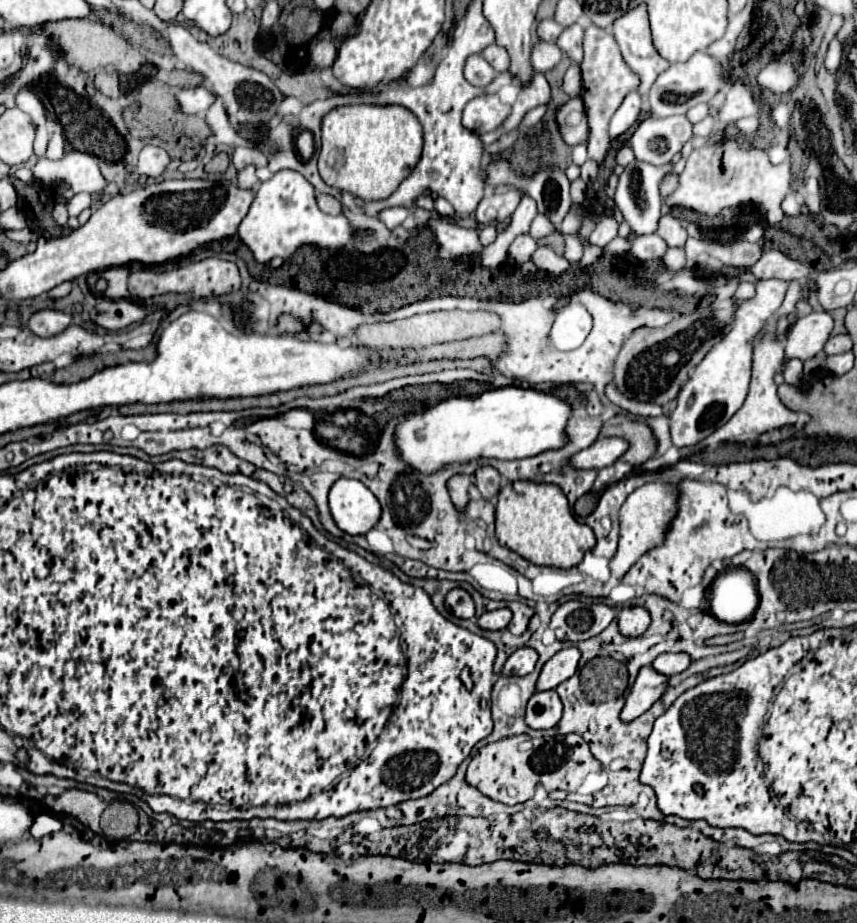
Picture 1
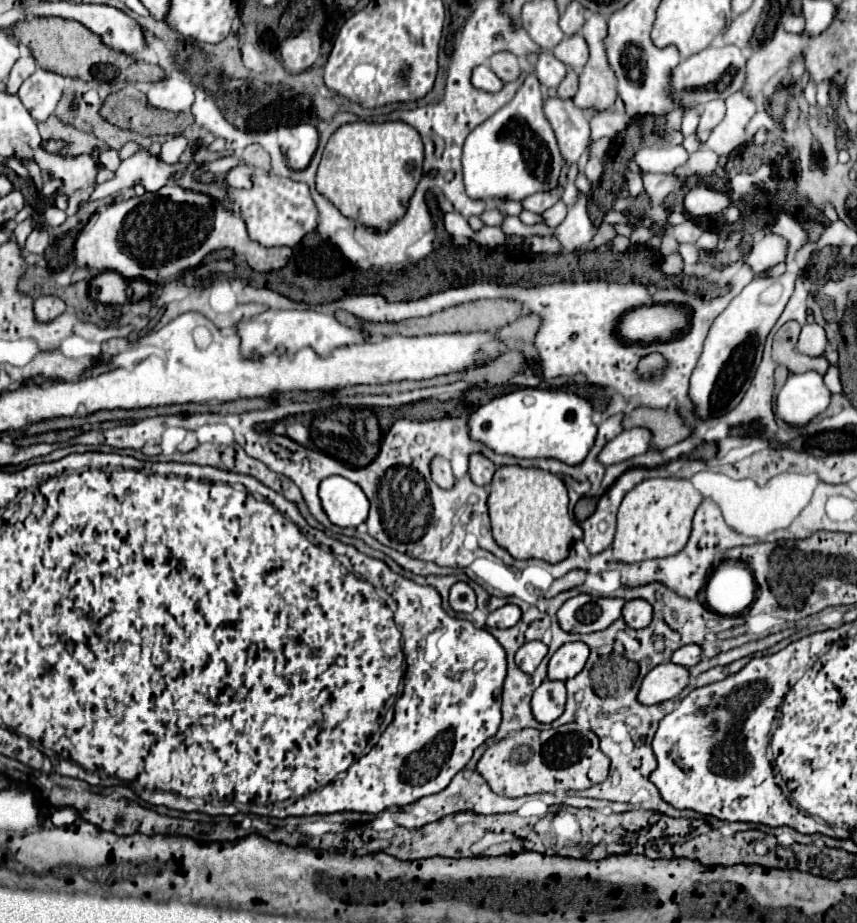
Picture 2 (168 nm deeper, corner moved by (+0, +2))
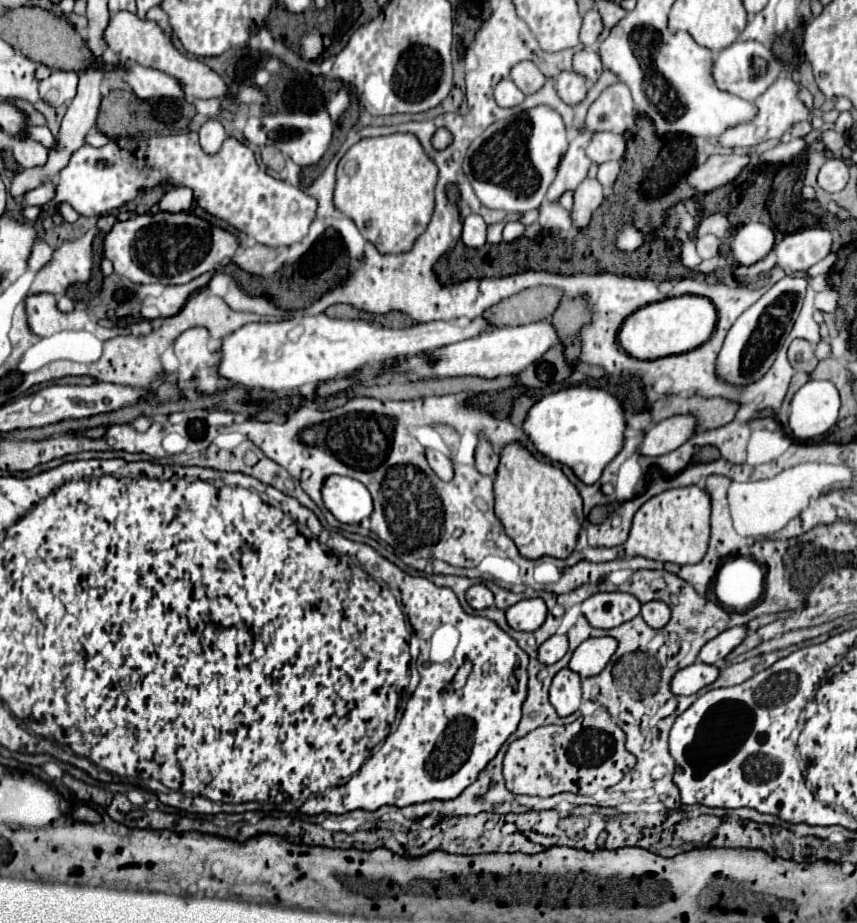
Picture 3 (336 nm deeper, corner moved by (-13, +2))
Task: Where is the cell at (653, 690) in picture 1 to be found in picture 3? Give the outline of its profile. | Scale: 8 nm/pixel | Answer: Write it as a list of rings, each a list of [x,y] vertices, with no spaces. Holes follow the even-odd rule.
[[[697,660],[695,664],[679,670],[673,676],[671,682],[671,692],[673,694],[697,694],[701,688],[713,684],[719,678],[719,668],[717,666],[709,666],[701,660]]]

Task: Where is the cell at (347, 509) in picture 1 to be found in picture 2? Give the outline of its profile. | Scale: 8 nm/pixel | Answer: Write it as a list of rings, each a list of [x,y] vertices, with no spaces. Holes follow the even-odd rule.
[[[330,476],[320,484],[322,508],[330,522],[342,528],[356,528],[368,518],[370,502],[362,488],[348,478]]]

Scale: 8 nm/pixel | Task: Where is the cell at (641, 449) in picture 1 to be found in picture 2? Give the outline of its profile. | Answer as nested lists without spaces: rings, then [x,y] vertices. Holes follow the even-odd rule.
[[[634,408],[622,420],[622,428],[646,428],[652,432],[652,448],[664,450],[684,438],[690,436],[690,428],[684,426],[682,418],[668,410],[652,410],[652,408]]]

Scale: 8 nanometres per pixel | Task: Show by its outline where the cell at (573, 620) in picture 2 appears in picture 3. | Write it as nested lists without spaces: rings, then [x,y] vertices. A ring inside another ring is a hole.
[[[599,592],[587,598],[581,604],[581,610],[591,626],[607,630],[635,618],[641,610],[641,604],[627,592]]]

